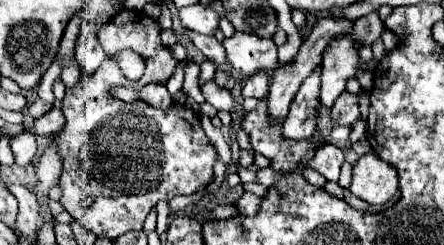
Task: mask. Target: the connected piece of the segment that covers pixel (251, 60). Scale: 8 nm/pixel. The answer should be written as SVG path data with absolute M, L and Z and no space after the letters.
M235 32L231 38L225 38L223 48L231 68L245 76L255 74L257 70L275 70L279 64L277 44L269 38Z

